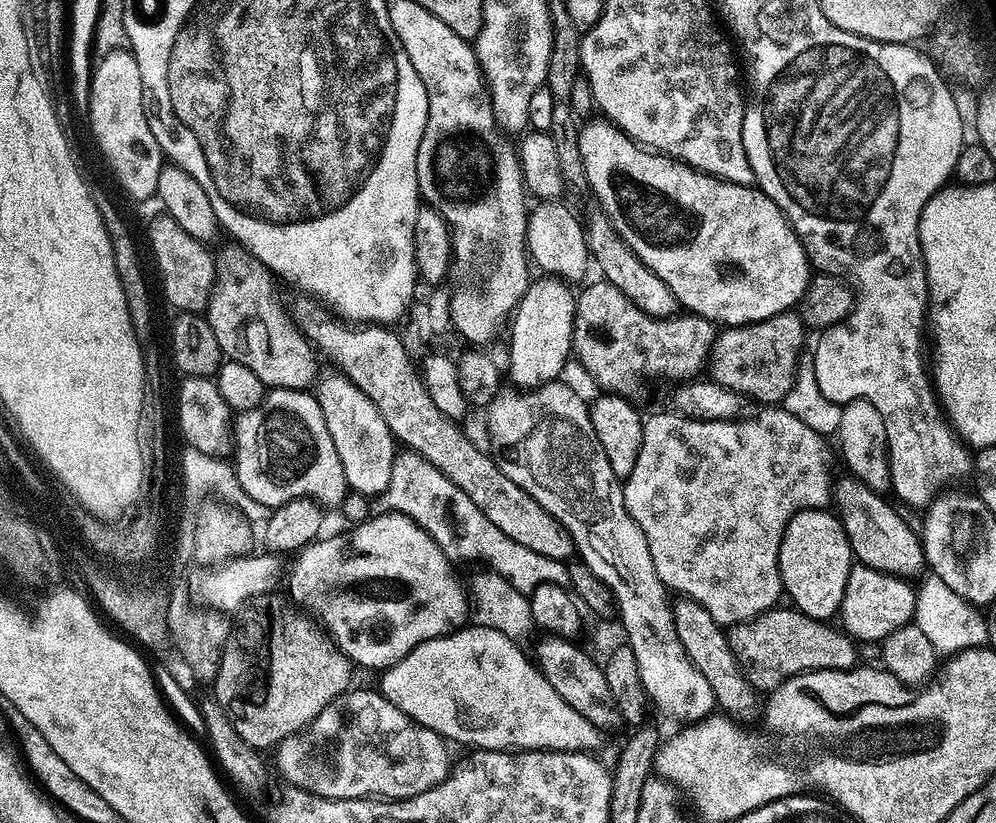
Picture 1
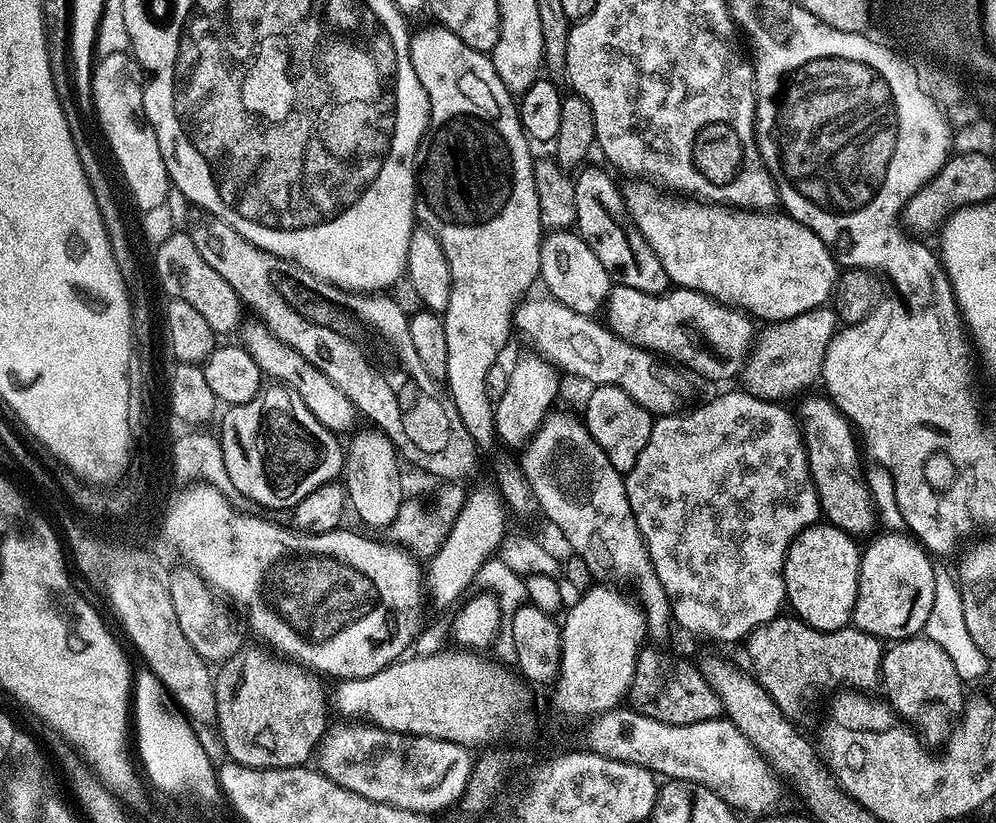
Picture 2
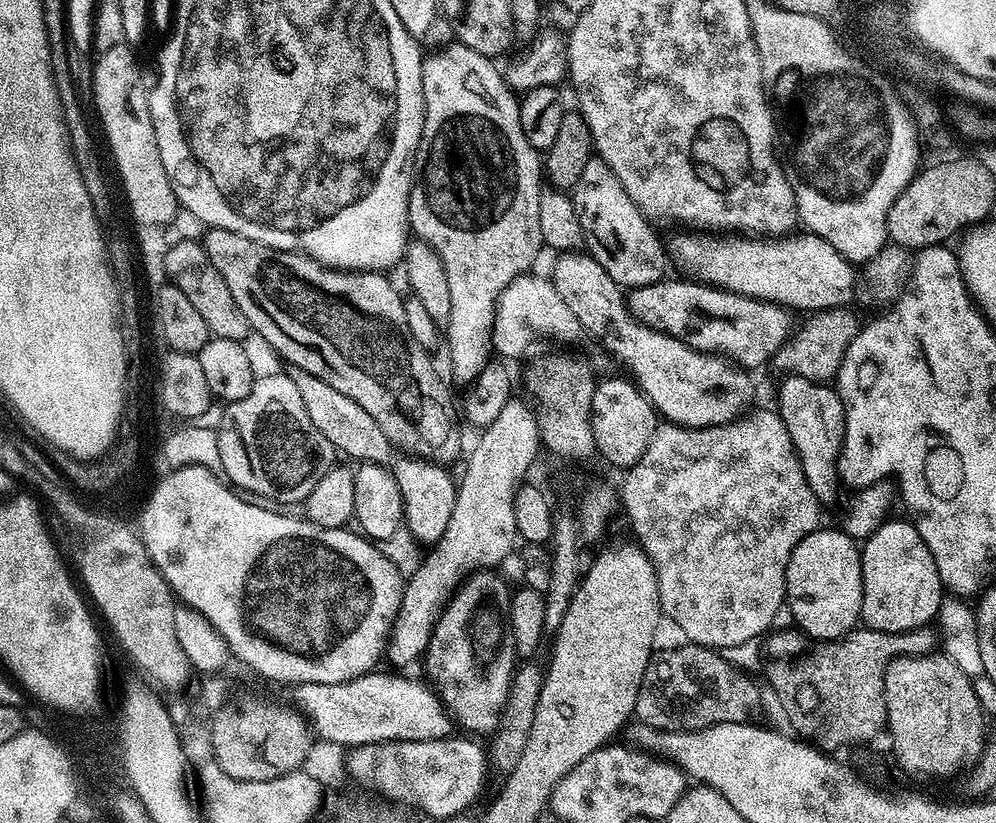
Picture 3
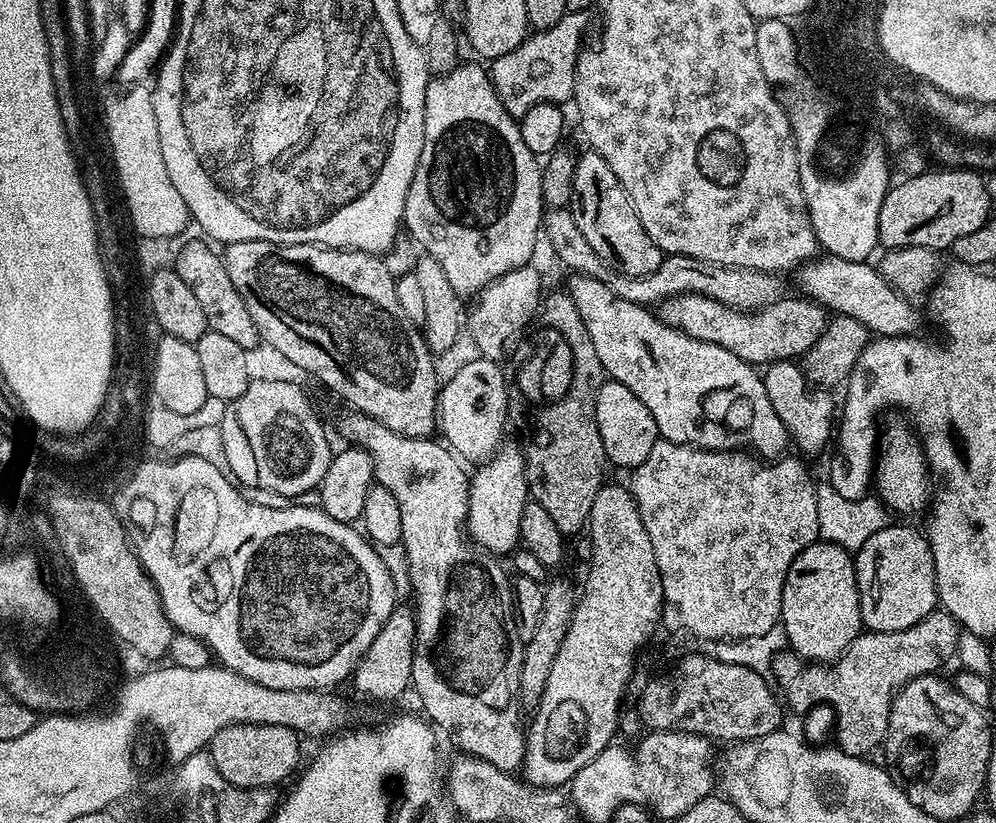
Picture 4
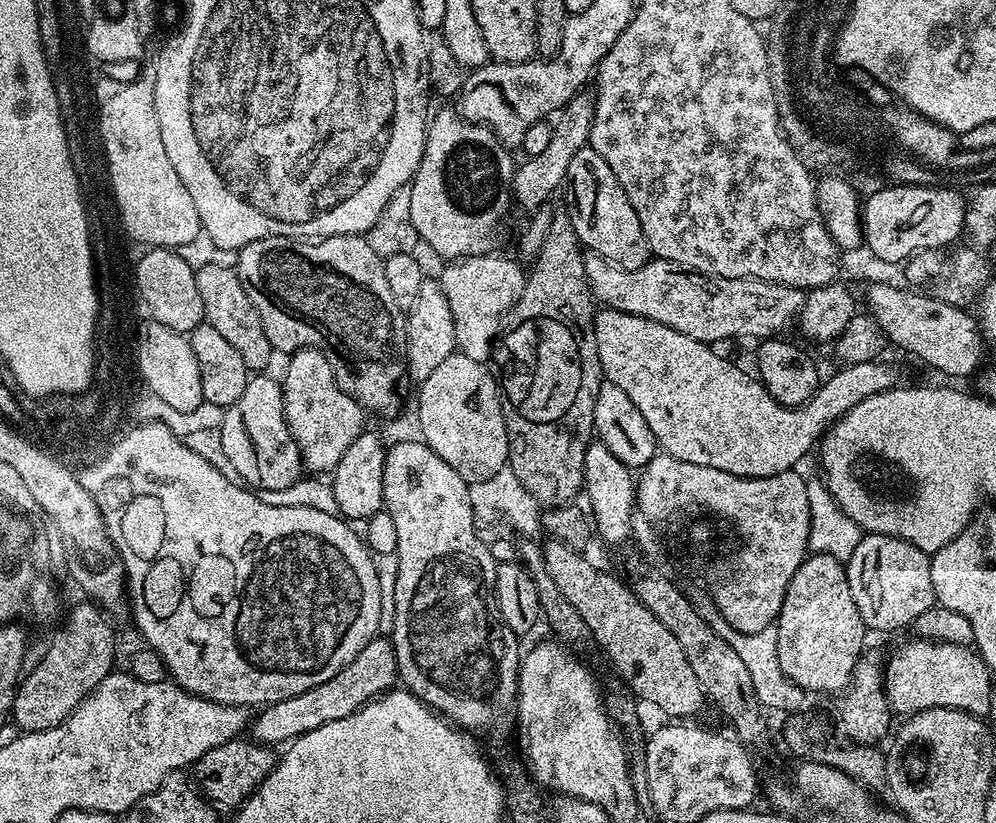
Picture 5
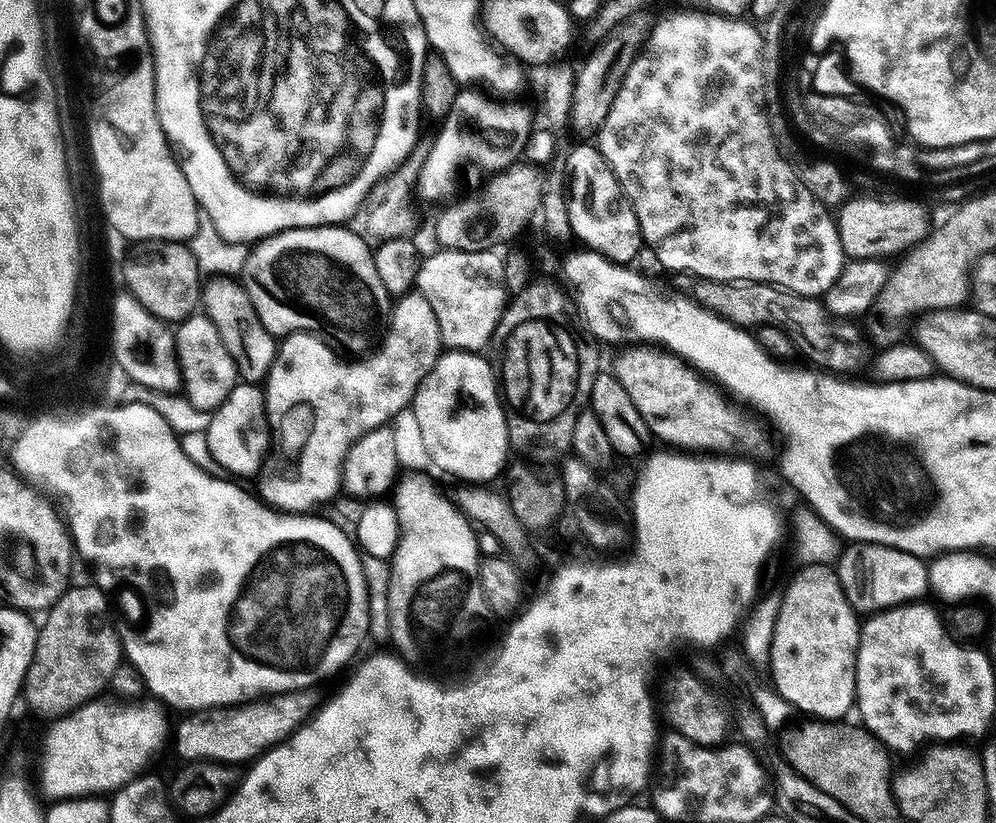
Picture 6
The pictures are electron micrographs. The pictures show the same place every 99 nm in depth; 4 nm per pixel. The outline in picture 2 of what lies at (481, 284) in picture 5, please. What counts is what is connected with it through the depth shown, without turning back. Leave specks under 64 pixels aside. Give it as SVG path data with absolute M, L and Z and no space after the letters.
M549 296L542 298L525 299L514 313L514 324L518 332L522 332L530 338L535 348L545 359L552 361L557 369L563 373L570 373L578 378L582 378L596 387L598 385L618 386L634 398L636 402L653 416L666 416L677 411L676 403L680 400L680 395L684 392L684 380L675 372L675 367L669 366L663 359L655 353L650 353L644 348L635 347L632 343L626 342L620 336L614 335L612 330L606 327L595 317L578 314L577 311L570 310L565 304L557 302Z

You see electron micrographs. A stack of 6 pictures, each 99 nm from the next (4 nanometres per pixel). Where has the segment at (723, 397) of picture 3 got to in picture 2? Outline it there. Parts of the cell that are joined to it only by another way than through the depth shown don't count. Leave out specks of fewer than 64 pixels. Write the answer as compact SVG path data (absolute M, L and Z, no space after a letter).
M552 230L541 239L539 279L542 284L544 280L545 286L548 287L546 292L549 297L578 314L591 317L597 315L599 308L601 311L614 283L602 262L594 258L594 250L590 250L584 239L572 230Z

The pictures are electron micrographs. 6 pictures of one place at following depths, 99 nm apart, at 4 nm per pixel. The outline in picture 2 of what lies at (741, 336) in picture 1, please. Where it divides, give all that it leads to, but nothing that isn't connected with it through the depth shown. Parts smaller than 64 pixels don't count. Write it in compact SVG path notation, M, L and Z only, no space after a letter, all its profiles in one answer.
M821 306L761 328L764 329L759 329L742 363L743 391L760 400L788 402L791 396L799 397L803 388L820 380L820 364L826 346L838 331L838 317L831 307Z

